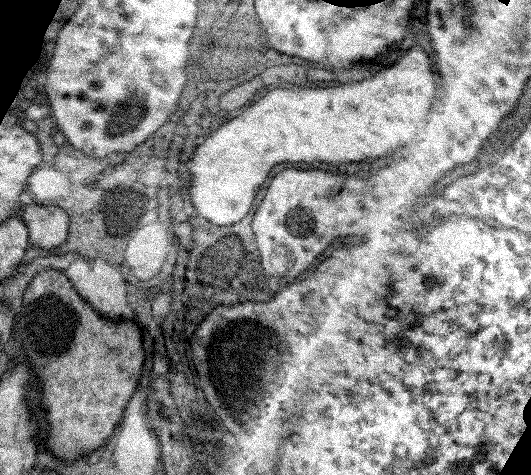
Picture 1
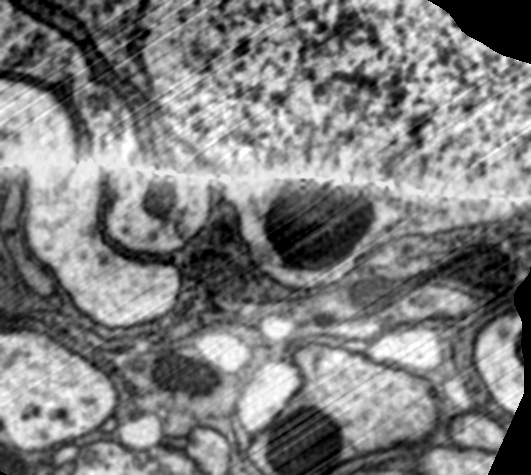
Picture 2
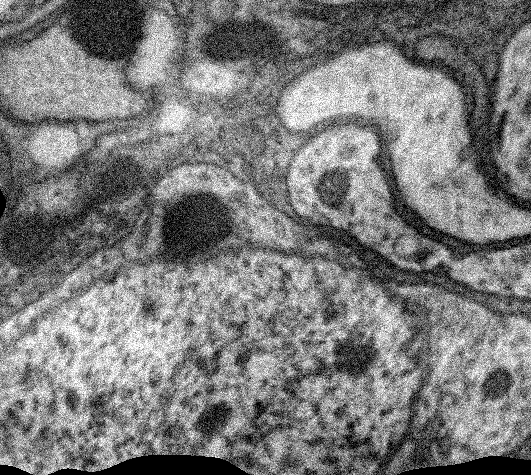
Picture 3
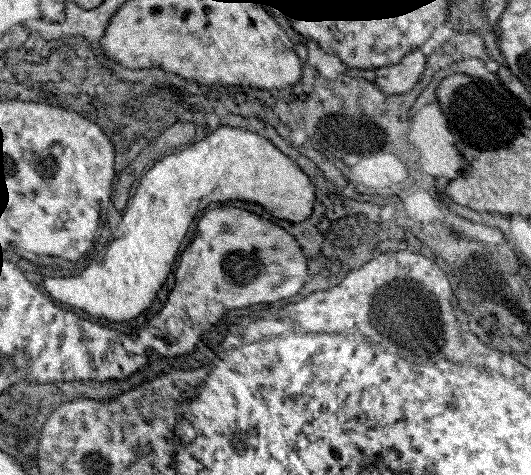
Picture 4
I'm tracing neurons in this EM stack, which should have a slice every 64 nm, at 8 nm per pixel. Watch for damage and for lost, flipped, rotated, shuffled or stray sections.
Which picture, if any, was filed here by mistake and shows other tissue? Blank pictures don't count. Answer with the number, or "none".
none

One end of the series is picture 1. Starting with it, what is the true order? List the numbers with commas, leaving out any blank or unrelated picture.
1, 2, 4, 3

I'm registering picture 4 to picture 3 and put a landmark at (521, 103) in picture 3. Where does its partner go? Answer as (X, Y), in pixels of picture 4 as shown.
(86, 192)

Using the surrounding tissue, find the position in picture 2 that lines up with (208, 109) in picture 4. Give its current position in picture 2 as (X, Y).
(55, 320)

